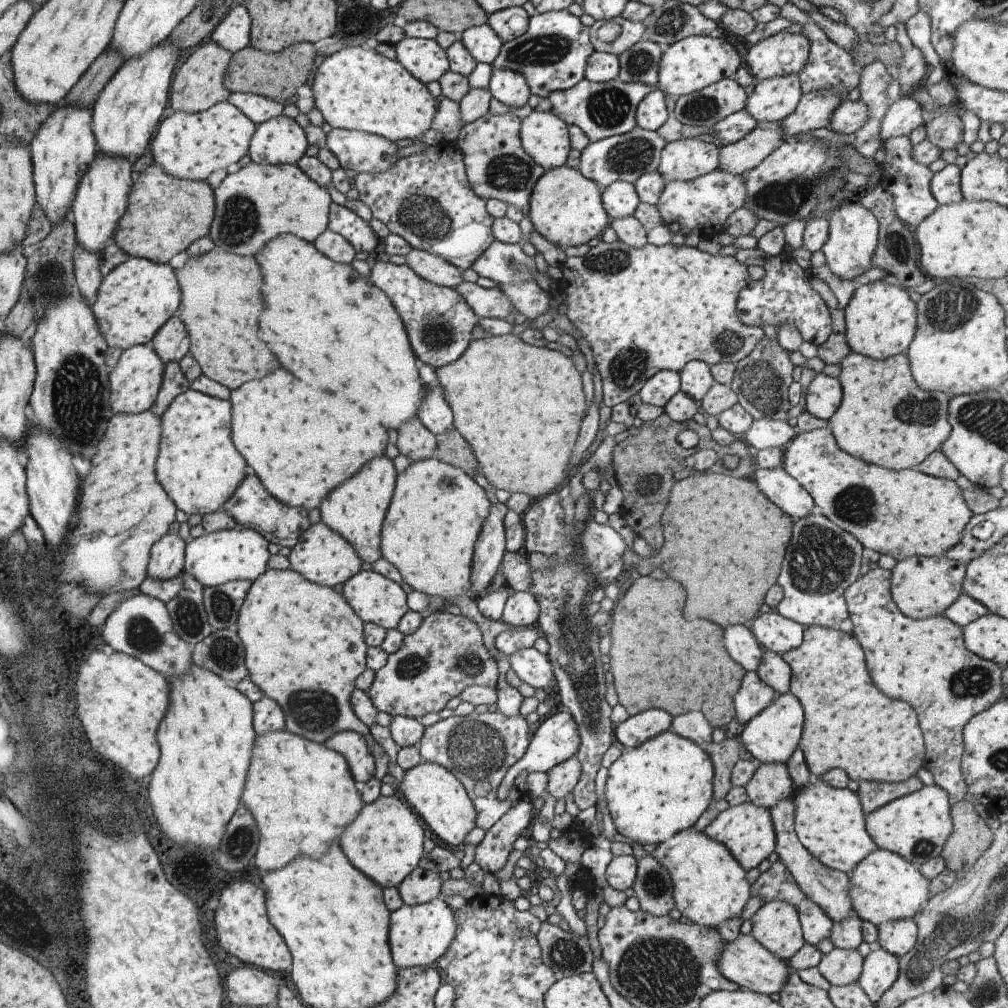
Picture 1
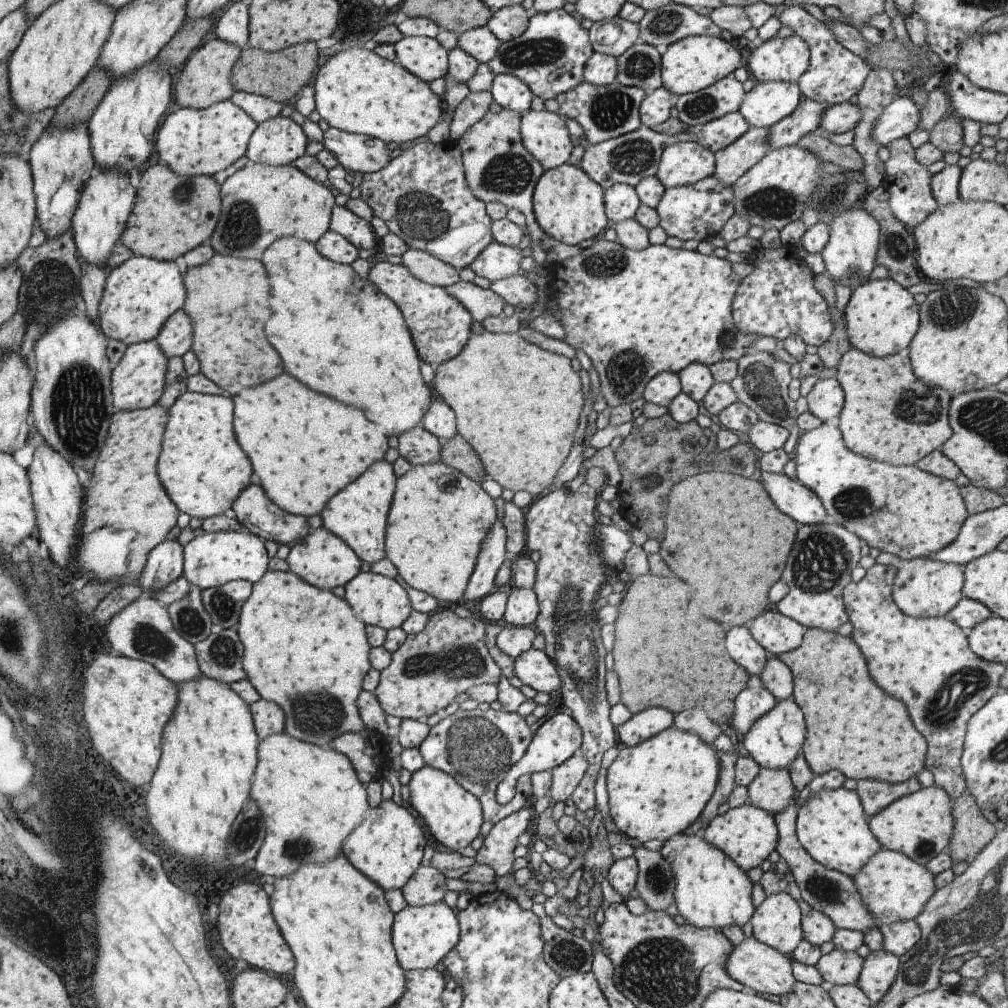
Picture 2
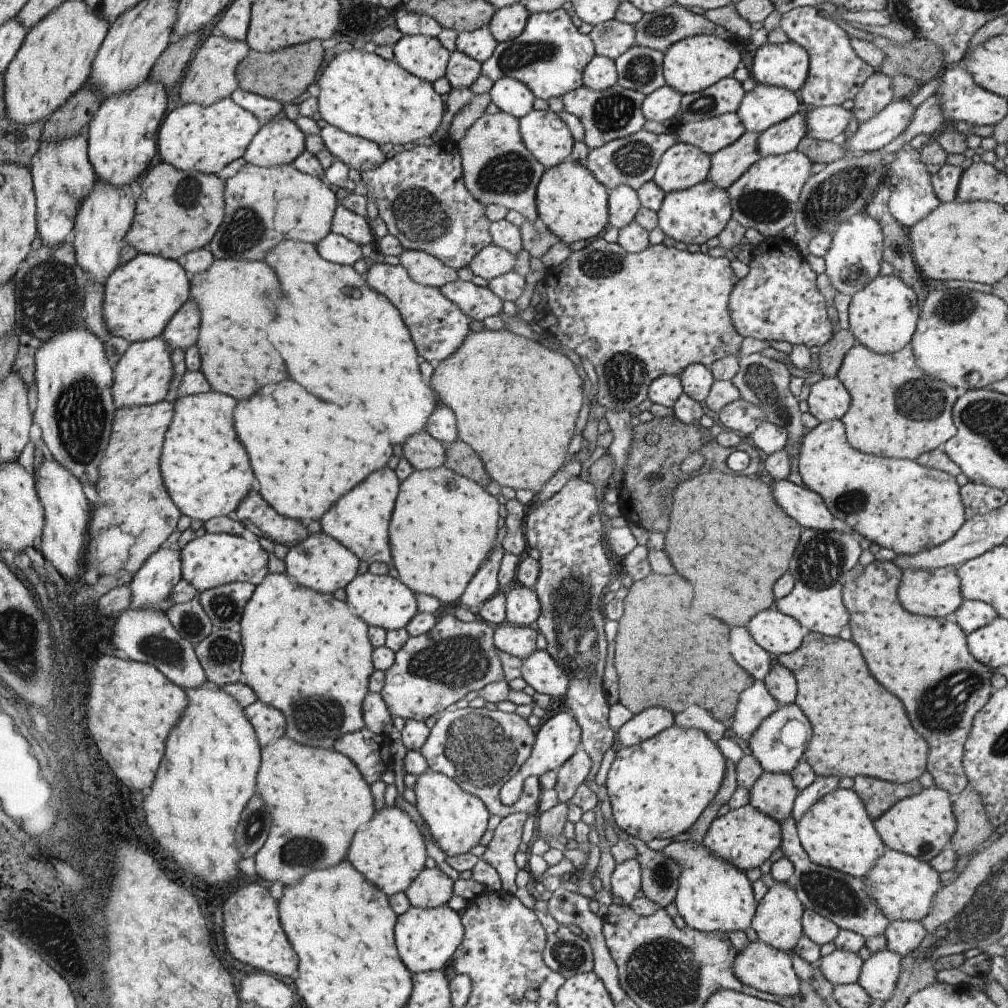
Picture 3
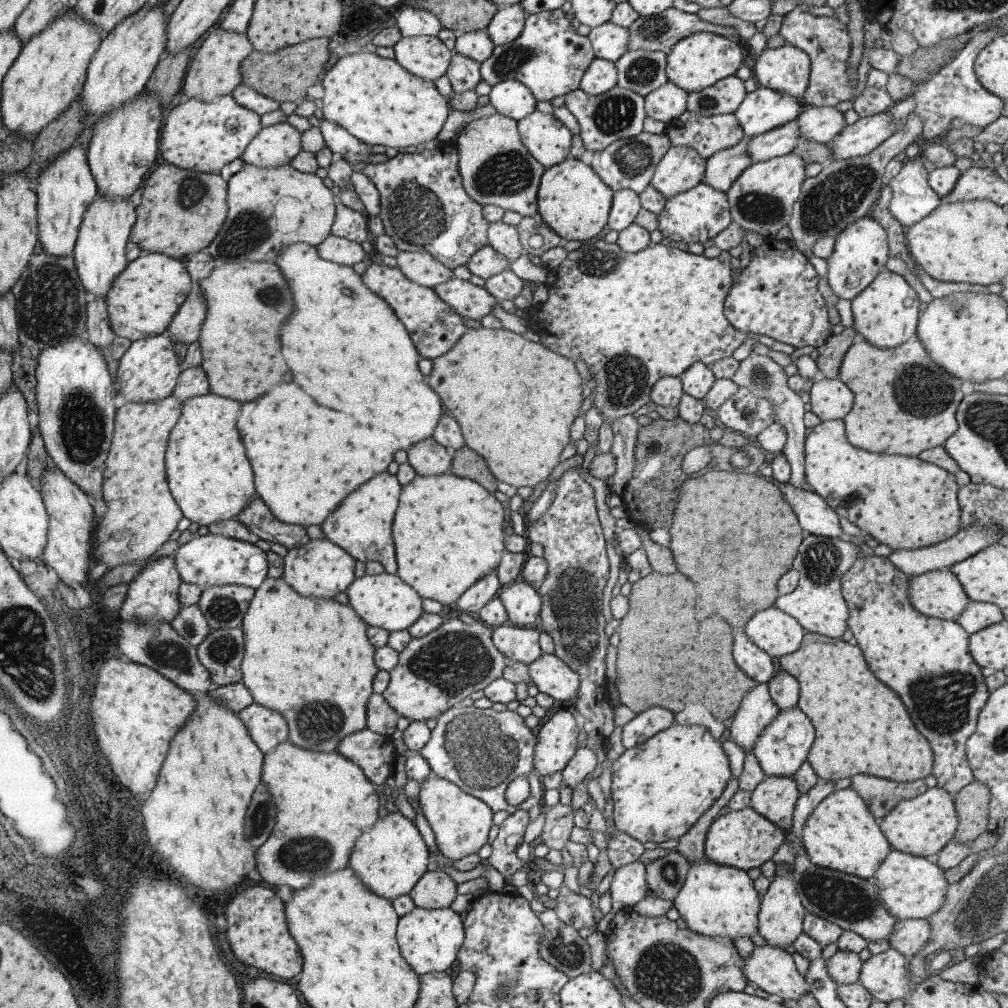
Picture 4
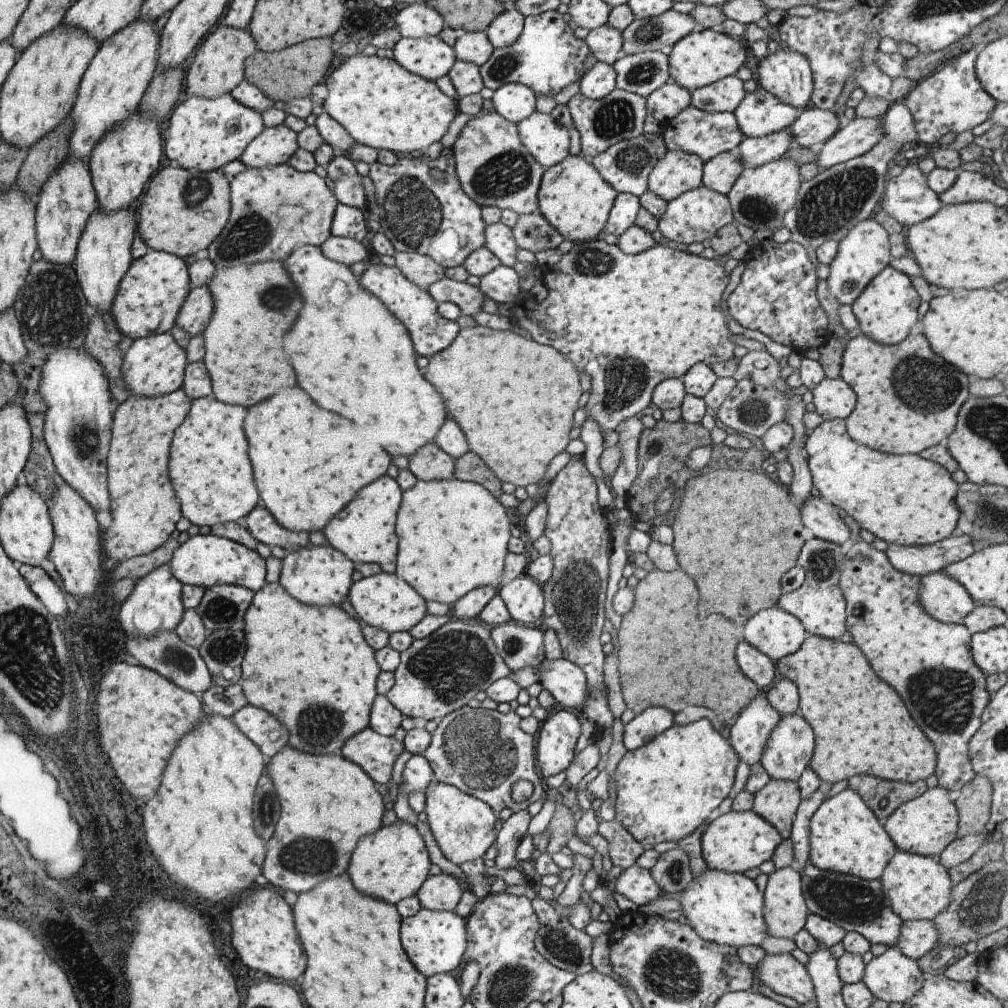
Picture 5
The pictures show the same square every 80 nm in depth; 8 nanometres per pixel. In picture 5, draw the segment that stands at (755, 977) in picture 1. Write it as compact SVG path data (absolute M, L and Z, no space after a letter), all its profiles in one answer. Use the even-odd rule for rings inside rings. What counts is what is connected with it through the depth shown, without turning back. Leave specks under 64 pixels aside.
M766 953L752 969L756 969L759 982L776 994L788 996L798 1004L815 1000L813 982L806 967L791 953Z

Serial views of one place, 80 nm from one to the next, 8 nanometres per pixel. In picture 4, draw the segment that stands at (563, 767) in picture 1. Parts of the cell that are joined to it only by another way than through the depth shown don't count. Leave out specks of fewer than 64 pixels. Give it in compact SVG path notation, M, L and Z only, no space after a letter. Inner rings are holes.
M587 746L580 747L569 760L566 768L561 771L562 784L557 788L560 793L560 803L571 806L573 790L582 784L590 772L599 768L594 751Z

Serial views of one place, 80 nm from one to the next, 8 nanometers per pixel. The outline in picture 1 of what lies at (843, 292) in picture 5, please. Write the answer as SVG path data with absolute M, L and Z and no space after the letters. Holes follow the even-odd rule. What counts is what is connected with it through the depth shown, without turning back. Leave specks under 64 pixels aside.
M846 200L831 210L827 221L829 238L821 248L826 265L840 278L856 281L856 278L872 267L872 256L878 244L878 220L862 203Z

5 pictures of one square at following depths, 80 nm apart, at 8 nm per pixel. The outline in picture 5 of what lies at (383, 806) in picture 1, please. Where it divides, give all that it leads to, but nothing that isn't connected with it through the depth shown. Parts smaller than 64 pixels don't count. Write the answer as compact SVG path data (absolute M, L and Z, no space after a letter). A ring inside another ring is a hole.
M397 819L390 825L382 825L376 832L364 835L359 840L352 853L350 868L348 868L347 872L350 874L354 886L356 886L358 891L364 892L364 895L396 904L403 898L416 894L424 880L427 879L430 866L432 866L432 862L430 857L428 857L428 849L426 849L426 844L420 832L416 829L416 825Z

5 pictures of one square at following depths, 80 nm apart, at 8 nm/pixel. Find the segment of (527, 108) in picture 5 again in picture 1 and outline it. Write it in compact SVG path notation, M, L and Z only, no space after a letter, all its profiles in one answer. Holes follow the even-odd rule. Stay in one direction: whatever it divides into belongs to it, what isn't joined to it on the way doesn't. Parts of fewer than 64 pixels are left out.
M493 66L489 91L501 103L510 107L521 107L528 102L531 92L522 73Z

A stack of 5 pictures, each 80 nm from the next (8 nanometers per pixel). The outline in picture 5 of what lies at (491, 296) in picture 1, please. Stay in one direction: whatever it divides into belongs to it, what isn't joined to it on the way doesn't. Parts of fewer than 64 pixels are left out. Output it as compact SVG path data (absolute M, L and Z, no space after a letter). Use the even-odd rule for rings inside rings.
M444 277L442 280L431 284L427 291L440 305L442 302L454 302L461 310L461 314L474 316L482 311L484 294L467 281L457 281Z

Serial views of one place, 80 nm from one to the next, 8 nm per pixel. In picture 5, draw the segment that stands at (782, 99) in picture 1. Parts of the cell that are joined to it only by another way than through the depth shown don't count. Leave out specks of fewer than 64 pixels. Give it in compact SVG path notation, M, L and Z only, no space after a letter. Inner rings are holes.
M761 87L747 93L733 113L746 137L761 137L790 127L801 112Z

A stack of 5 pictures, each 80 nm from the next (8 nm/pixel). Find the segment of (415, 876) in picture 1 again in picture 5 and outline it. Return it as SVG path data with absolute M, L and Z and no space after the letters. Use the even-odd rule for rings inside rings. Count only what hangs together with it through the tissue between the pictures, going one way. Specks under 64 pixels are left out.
M440 873L428 875L416 891L419 903L431 911L453 911L463 893L464 884L455 877Z

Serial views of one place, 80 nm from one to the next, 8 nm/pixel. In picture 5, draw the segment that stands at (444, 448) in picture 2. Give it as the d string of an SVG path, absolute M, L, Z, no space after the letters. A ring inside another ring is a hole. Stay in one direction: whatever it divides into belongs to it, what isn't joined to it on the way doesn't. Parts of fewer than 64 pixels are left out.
M468 451L455 459L454 477L463 481L472 481L483 486L497 499L503 493L502 481L487 467L487 464L475 454Z

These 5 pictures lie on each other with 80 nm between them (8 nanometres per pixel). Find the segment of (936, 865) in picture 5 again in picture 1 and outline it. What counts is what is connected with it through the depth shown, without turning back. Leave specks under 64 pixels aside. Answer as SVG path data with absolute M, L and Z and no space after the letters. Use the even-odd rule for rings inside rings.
M876 849L861 860L848 874L849 895L854 912L862 921L868 921L878 926L887 922L894 922L903 918L912 918L913 914L922 907L928 896L930 879L920 874L917 866L904 860L903 856L886 849Z

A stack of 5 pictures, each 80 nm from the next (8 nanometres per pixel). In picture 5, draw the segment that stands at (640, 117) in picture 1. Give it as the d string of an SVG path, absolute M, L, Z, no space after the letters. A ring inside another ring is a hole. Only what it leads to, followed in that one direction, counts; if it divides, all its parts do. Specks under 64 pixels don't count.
M670 80L649 94L646 100L647 112L656 120L667 123L690 106L691 93Z

